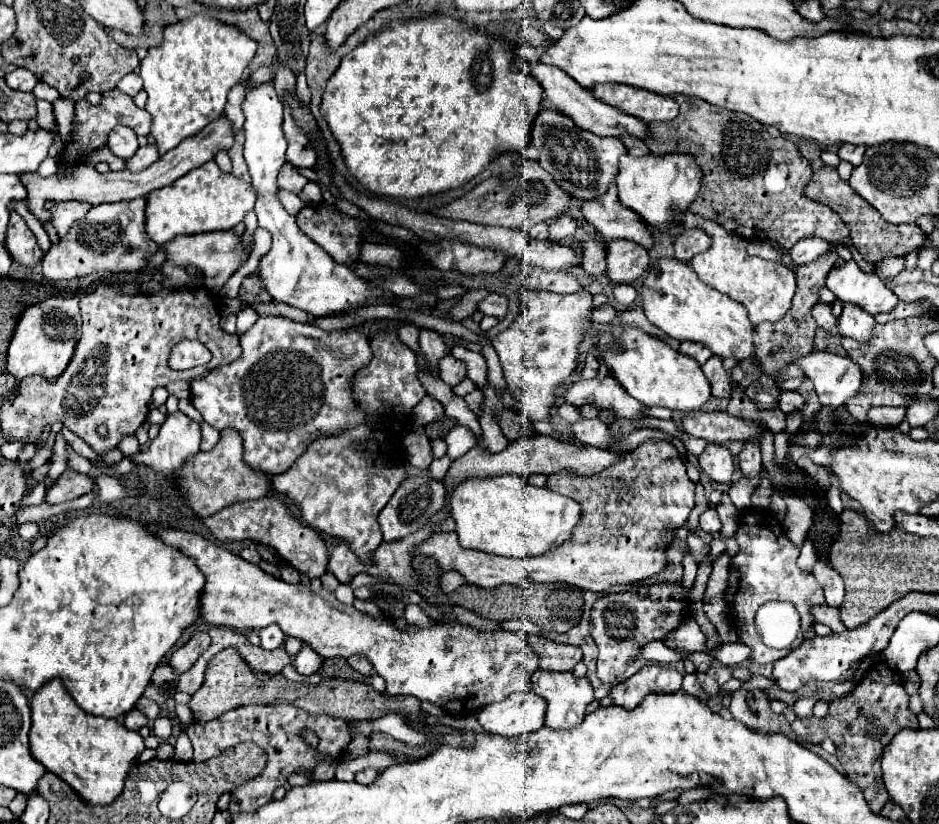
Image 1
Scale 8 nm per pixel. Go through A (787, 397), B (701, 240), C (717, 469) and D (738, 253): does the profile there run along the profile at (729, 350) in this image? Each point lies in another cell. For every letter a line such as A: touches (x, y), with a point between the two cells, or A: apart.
A: apart
B: touches (681, 260)
C: apart
D: touches (722, 292)

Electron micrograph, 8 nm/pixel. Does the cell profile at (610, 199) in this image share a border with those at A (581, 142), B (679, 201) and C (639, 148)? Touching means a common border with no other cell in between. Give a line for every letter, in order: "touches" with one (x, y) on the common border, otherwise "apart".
A: touches (601, 194)
B: touches (632, 209)
C: apart

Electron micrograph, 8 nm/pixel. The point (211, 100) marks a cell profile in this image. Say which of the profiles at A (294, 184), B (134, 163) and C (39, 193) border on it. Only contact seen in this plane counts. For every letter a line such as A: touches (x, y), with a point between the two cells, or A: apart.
A: apart
B: touches (157, 150)
C: touches (191, 136)

